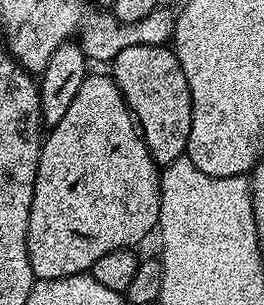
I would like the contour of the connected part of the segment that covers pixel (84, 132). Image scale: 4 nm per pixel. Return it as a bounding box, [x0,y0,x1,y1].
[28,74,161,280]

